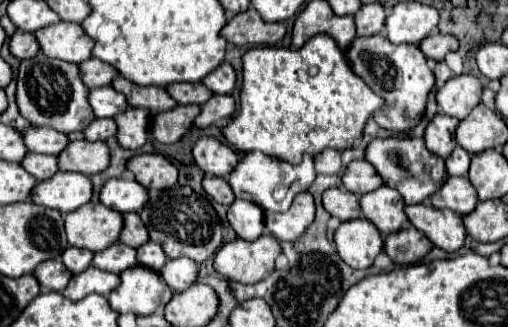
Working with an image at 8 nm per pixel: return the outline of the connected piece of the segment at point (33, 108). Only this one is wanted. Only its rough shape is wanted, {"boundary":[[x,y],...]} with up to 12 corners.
{"boundary":[[20,63],[16,101],[66,135],[94,121],[74,63]]}

